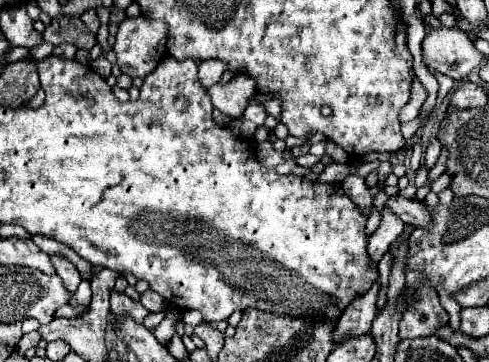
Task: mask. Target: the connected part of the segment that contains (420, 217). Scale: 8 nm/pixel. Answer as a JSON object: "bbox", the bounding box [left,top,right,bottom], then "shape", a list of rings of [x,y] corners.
{"bbox":[385,196,429,228],"shape":[[[391,196],[385,206],[389,206],[393,210],[393,214],[397,214],[405,224],[411,224],[415,228],[425,226],[429,222],[429,212],[425,208],[423,202],[419,200],[407,200],[403,196]]]}

